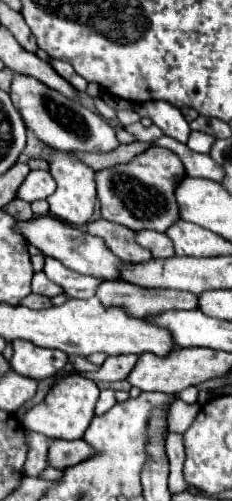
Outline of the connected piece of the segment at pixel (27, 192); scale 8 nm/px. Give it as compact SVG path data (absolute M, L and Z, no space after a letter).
M30 171L24 183L18 187L16 197L26 203L34 203L38 199L46 199L54 191L56 191L56 181L48 171Z

